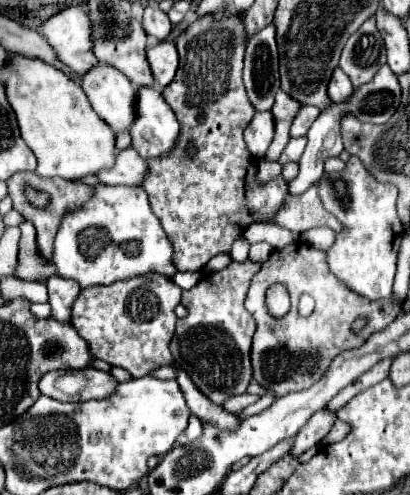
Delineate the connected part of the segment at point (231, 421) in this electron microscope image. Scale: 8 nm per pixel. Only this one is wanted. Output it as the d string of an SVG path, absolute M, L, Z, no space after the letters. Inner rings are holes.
M179 369L179 375L177 375L177 383L185 395L185 401L191 409L193 415L197 415L201 421L213 421L217 427L225 427L225 429L235 429L239 425L239 419L225 411L221 405L215 405L213 401L209 401L191 381L191 377Z

